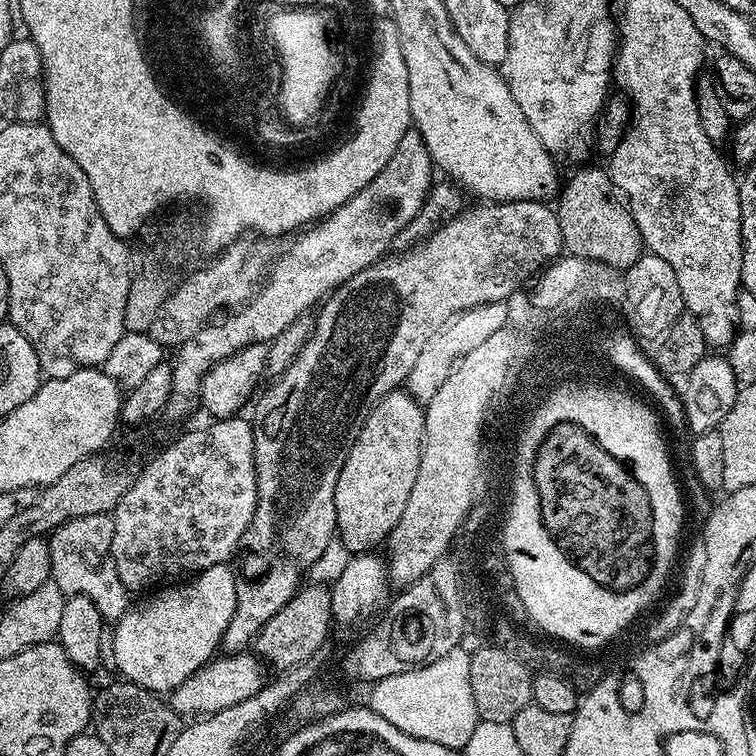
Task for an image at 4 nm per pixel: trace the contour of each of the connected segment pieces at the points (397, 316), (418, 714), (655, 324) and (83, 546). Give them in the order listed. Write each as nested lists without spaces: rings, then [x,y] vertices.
[[[506,200],[503,202],[488,202],[484,208],[472,208],[461,211],[459,216],[453,216],[451,220],[440,225],[436,231],[424,237],[423,240],[411,245],[407,250],[400,250],[397,256],[393,254],[385,255],[384,259],[366,266],[362,274],[354,274],[342,287],[336,289],[331,296],[327,297],[319,305],[318,311],[314,316],[312,333],[307,342],[302,346],[302,350],[290,362],[281,376],[275,377],[272,385],[264,392],[264,397],[260,400],[260,405],[256,408],[256,420],[254,419],[254,435],[256,437],[256,450],[254,452],[254,462],[256,463],[256,509],[252,514],[252,520],[248,529],[244,531],[242,541],[242,552],[245,556],[239,557],[240,568],[236,577],[236,605],[234,606],[234,616],[230,618],[230,624],[224,631],[222,648],[225,653],[245,651],[255,641],[256,635],[290,602],[290,598],[302,587],[300,579],[306,576],[314,562],[322,558],[322,550],[330,546],[330,542],[337,535],[336,531],[336,511],[334,510],[334,486],[338,486],[338,474],[342,474],[342,466],[346,462],[346,454],[350,446],[356,441],[356,436],[362,430],[366,422],[369,410],[378,403],[381,398],[389,392],[395,392],[407,381],[410,369],[414,366],[418,354],[422,354],[422,346],[430,342],[430,337],[438,334],[446,322],[453,320],[460,312],[470,310],[474,306],[482,306],[486,302],[507,301],[508,296],[512,296],[524,283],[527,285],[541,270],[548,267],[553,260],[557,259],[564,252],[562,242],[562,226],[558,226],[555,207],[549,206],[543,200]]]
[[[461,646],[450,650],[450,654],[438,658],[438,662],[430,662],[430,666],[422,666],[418,670],[406,670],[406,674],[390,674],[390,678],[382,678],[381,680],[375,681],[369,687],[372,689],[368,692],[368,700],[366,700],[367,707],[372,708],[376,714],[382,714],[382,718],[386,718],[386,722],[390,722],[390,726],[398,726],[398,730],[402,730],[414,738],[422,738],[426,742],[438,742],[438,746],[463,750],[468,741],[468,733],[474,731],[478,723],[476,707],[474,706],[474,694],[470,691],[470,662],[472,658],[469,649],[466,650],[466,648]]]
[[[645,254],[634,262],[624,272],[624,316],[627,327],[641,341],[659,341],[663,338],[678,318],[685,313],[684,303],[682,302],[682,290],[678,287],[678,274],[666,262],[666,258],[658,258],[651,254]]]
[[[105,513],[74,517],[50,533],[52,546],[51,583],[63,590],[65,597],[85,596],[94,602],[105,621],[115,622],[130,607],[130,591],[122,584],[111,556],[112,517]]]

